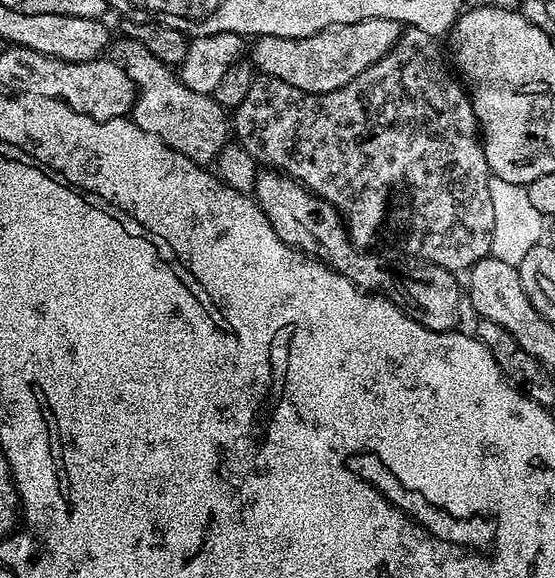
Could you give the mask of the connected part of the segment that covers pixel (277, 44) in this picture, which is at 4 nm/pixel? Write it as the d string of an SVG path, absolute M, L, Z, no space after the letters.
M372 18L355 24L332 26L306 38L257 36L251 42L251 61L261 74L283 80L283 84L291 84L291 88L308 94L326 94L351 84L359 72L387 56L387 52L391 52L393 45L401 39L402 29L401 23L395 20Z

